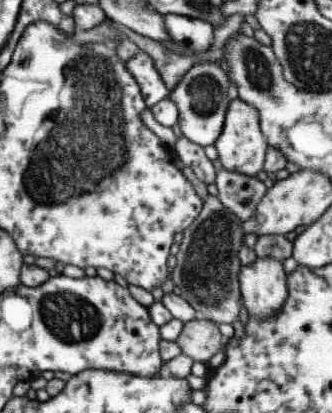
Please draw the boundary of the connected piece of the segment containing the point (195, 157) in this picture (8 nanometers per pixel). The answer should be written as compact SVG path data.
M178 133L178 141L176 141L176 149L173 155L177 156L186 167L190 167L203 182L214 183L216 181L216 171L212 161L204 151L205 147L192 143Z

